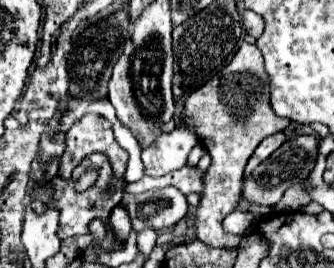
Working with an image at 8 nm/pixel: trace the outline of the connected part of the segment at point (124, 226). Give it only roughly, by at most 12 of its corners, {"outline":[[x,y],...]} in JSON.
{"outline":[[120,206],[112,210],[110,224],[120,238],[128,238],[132,222],[120,216]]}

